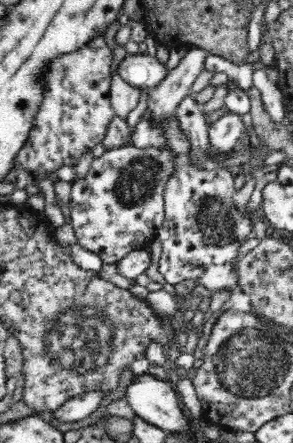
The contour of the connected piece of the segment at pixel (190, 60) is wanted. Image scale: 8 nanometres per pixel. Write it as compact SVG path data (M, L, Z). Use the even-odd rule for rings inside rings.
M194 48L187 51L180 60L178 66L170 70L168 76L162 79L156 86L146 89L146 110L142 118L136 122L134 132L130 136L130 144L136 148L157 148L158 150L170 150L166 127L164 122L175 116L178 103L190 92L196 76L206 68L206 56L210 54L208 49Z

